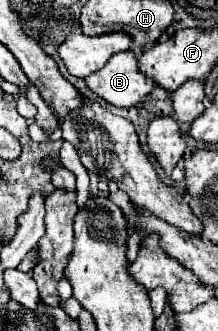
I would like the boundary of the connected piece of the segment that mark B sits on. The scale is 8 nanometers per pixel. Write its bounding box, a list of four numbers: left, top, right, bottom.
[85,50,155,106]

